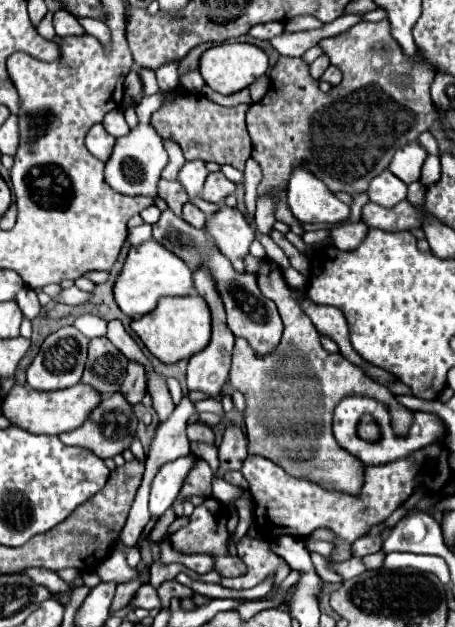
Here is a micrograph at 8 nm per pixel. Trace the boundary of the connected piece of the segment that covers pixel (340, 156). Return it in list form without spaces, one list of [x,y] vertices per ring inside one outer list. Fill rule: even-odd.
[[[388,20],[358,22],[344,34],[326,38],[322,46],[324,52],[330,56],[332,64],[336,64],[344,74],[338,86],[330,88],[330,92],[326,94],[320,92],[312,76],[298,74],[298,58],[280,56],[274,68],[270,70],[272,84],[268,94],[258,104],[252,104],[246,112],[246,128],[254,146],[252,158],[260,162],[264,172],[264,178],[258,186],[258,196],[276,194],[276,220],[290,224],[292,232],[298,236],[304,236],[304,230],[286,204],[288,180],[296,166],[310,170],[332,192],[366,192],[370,180],[388,168],[394,150],[408,142],[416,142],[418,136],[426,132],[432,122],[438,120],[438,112],[430,100],[430,81],[434,80],[435,72],[419,53],[413,63],[404,58],[400,46],[396,46],[396,40],[390,36]]]

